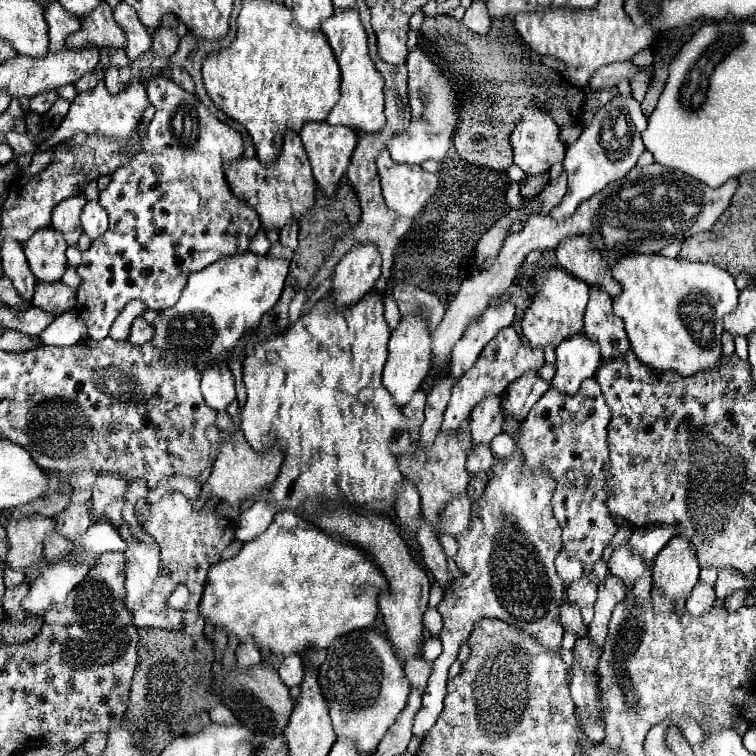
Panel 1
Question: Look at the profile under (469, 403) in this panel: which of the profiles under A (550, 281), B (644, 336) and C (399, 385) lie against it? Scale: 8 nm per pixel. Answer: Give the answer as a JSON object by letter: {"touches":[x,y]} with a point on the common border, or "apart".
{"A":{"touches":[529,343]},"B":"apart","C":"apart"}

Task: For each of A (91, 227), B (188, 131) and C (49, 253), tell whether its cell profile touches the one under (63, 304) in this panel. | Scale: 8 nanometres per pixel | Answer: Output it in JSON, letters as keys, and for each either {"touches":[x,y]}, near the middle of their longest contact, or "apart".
{"A":"apart","B":{"touches":[75,300]},"C":{"touches":[48,282]}}

